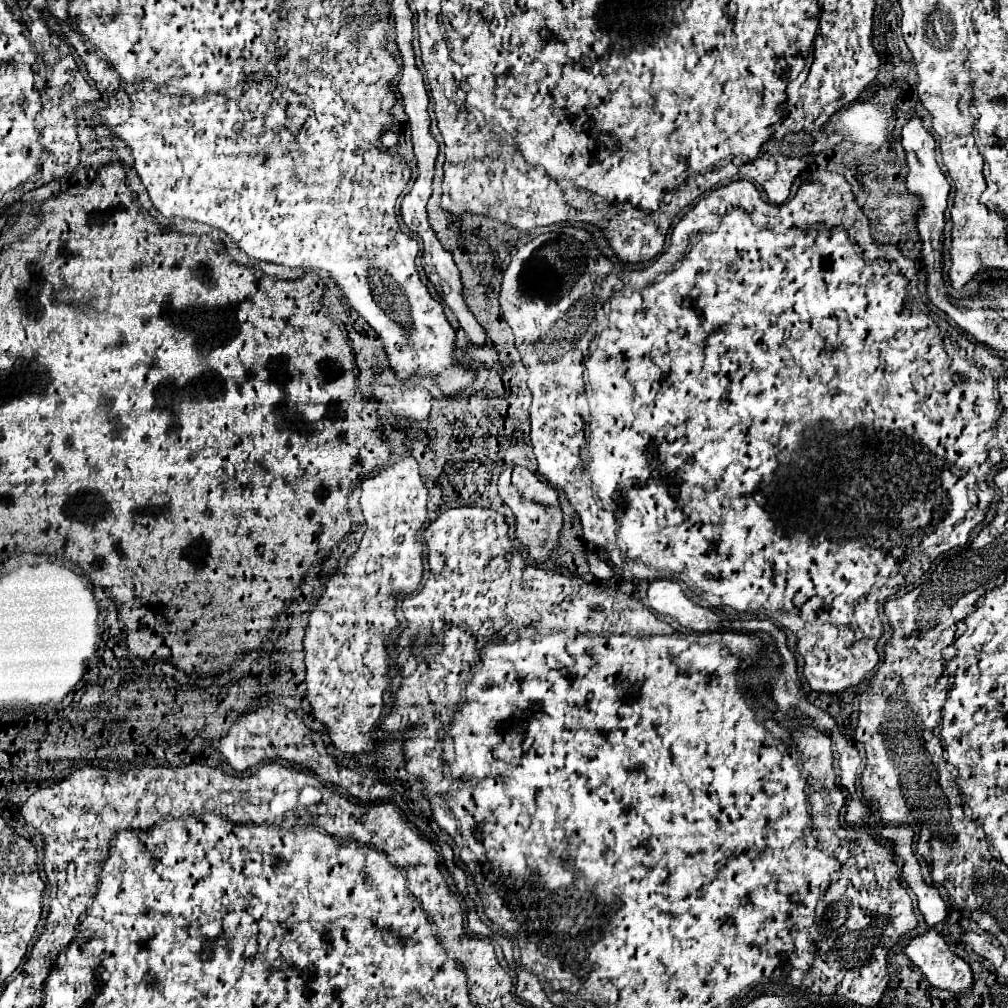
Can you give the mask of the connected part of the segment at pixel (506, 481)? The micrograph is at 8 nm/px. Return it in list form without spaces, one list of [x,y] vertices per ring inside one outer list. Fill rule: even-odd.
[[[511,468],[499,478],[499,494],[515,514],[515,534],[529,550],[529,556],[537,562],[549,558],[547,546],[541,546],[543,538],[553,536],[561,528],[561,508],[543,508],[533,500],[521,500],[521,492],[511,484]]]

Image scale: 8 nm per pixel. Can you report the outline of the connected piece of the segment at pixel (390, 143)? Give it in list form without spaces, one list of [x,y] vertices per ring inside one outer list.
[[[387,130],[387,132],[381,136],[381,144],[383,144],[383,148],[387,148],[387,150],[399,146],[399,142],[401,142],[401,132],[399,132],[399,130]]]

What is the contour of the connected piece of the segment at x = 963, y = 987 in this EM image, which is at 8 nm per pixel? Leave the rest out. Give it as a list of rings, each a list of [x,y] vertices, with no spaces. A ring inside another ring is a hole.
[[[927,930],[905,946],[905,954],[921,968],[933,988],[949,990],[953,994],[967,994],[973,988],[973,974],[967,962],[951,952],[943,936]]]

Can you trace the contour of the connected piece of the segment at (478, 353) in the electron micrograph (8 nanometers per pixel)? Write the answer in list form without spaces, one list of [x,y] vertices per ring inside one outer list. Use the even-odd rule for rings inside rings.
[[[487,342],[483,348],[469,348],[467,350],[467,356],[469,358],[473,358],[473,360],[479,360],[481,364],[485,364],[491,372],[495,372],[495,374],[501,374],[501,364],[499,364],[499,360],[497,360],[497,352],[495,352],[495,348]]]

